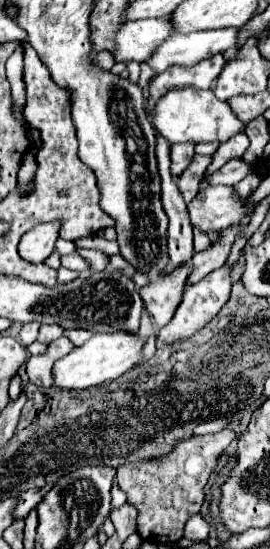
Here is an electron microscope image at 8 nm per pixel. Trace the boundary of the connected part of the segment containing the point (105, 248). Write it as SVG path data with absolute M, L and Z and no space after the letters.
M87 236L87 238L79 238L75 240L75 246L77 248L95 248L95 250L101 250L105 254L117 254L119 252L119 246L117 242L109 242L109 240L103 240L99 236Z

